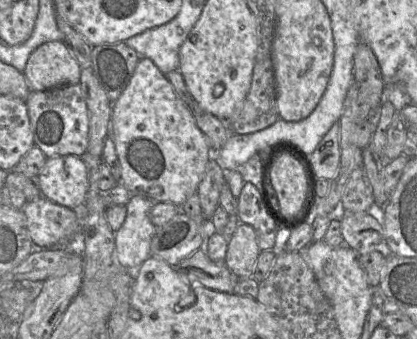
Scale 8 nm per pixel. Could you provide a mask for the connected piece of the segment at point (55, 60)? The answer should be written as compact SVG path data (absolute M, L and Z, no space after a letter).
M63 41L40 45L28 58L24 76L31 91L80 83L81 68Z

